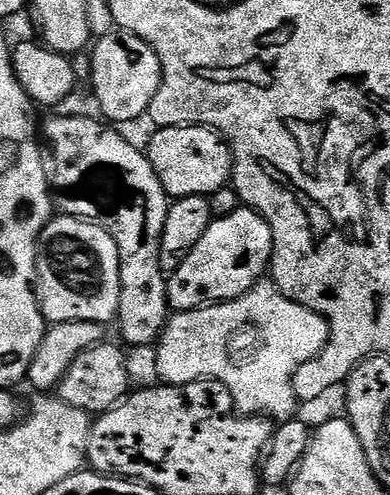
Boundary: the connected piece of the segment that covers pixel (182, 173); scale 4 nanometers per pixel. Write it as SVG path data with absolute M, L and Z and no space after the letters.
M164 126L152 136L148 149L148 157L160 184L166 190L171 199L184 196L209 196L222 186L227 185L232 178L232 155L225 138L217 130L211 130L209 126Z

